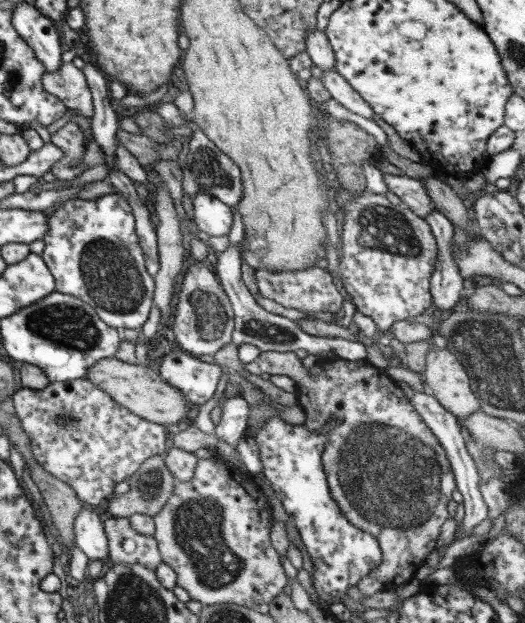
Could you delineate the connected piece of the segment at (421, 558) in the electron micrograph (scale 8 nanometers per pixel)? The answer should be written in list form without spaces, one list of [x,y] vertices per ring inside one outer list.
[[[264,351],[250,363],[243,364],[248,373],[286,375],[297,387],[296,398],[304,412],[304,424],[311,431],[325,431],[328,419],[335,421],[334,431],[326,431],[321,462],[329,494],[344,519],[354,527],[369,533],[381,549],[381,562],[368,575],[356,582],[356,589],[365,597],[378,591],[395,589],[411,580],[413,572],[425,563],[425,557],[435,547],[441,525],[448,518],[446,503],[455,489],[454,477],[437,437],[422,421],[404,392],[384,373],[366,359],[348,361],[338,357],[322,360],[322,365],[304,367],[294,352]]]

